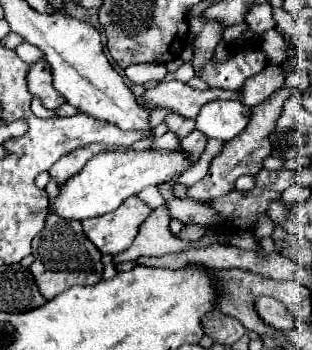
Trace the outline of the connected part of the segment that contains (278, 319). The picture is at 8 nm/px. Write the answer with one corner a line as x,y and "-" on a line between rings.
271,296
257,298
257,312
269,326
273,326
277,330
293,330
295,328
293,314
285,308
285,304
281,304
279,300
275,300

